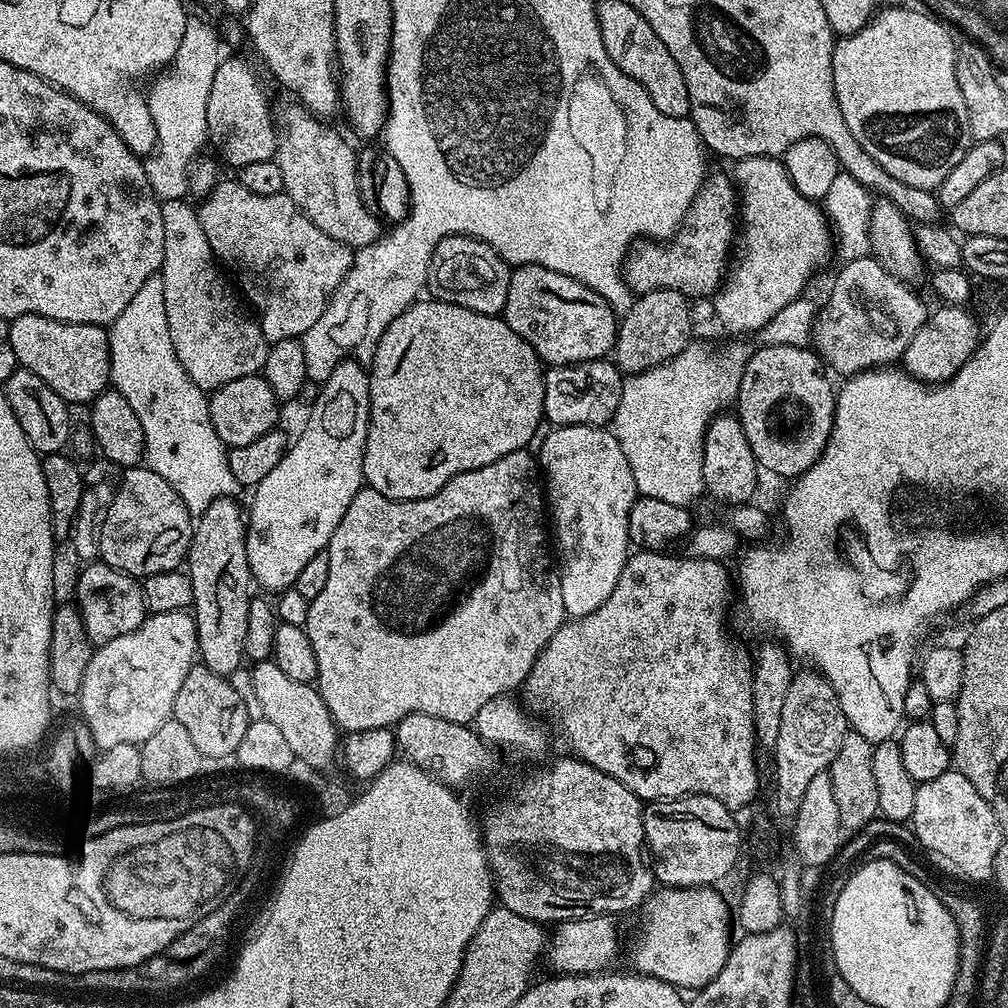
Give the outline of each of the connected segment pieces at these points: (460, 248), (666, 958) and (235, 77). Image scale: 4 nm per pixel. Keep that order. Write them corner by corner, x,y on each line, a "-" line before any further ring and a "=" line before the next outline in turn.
447,236
432,252
426,288
435,299
466,306
466,310
474,310
478,314
500,316
506,306
511,277
508,263
485,240
475,236
=
712,886
703,888
657,887
644,901
644,936
634,946
633,969
681,990
699,990
715,978
731,952
734,920
724,896
=
232,56
221,59
218,74
214,74
214,83
210,85
210,98
206,102
206,126
208,127
208,144
216,147
216,152
228,164
233,164
233,169
250,166
250,162
266,162
276,155
276,125
274,112
268,108
268,100
252,73
252,68
244,60

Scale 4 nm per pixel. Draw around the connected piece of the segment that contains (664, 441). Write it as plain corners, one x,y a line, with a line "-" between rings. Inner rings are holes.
689,342
682,354
662,366
629,375
622,386
622,398
618,398
618,410
610,425
618,446
622,446
622,454
626,454
626,462
630,462
637,493
683,508
688,508
699,496
705,495
702,462
708,424
715,416
735,405
744,367
754,351
753,345
728,344
717,352
711,352
706,345
696,343

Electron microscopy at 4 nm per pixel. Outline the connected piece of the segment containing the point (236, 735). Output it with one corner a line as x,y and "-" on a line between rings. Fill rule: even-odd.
197,662
192,665
190,674
186,674
178,695
174,698
171,719
182,722
182,727
190,733
194,746
198,746
201,756
208,762
224,760
227,756
228,759
235,757
238,742
242,742
250,723
249,701
246,696
244,701
243,694
232,682
229,677
214,674
214,670

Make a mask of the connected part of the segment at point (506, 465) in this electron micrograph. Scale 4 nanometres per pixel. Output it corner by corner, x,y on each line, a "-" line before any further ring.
527,450
506,454
502,458
498,458
498,462
490,462
490,466
478,466
478,470
460,472
457,476
452,476
450,482
446,482
446,486
442,486
442,490
438,490
438,494
430,494
430,498
391,500
382,494
378,494
378,490
367,486
361,488
358,494
354,494
354,502
350,502
346,514
342,514
342,522
338,522
338,530
334,530
326,551
330,558
330,575
326,577
326,586
318,593
318,598
307,601
308,613
305,614
304,620
302,619
302,627
310,638
310,646
314,648
314,658
316,659
314,687
320,693
322,702
326,702
326,710
330,710
330,718
336,723
337,729
344,734
357,732
358,730
392,728
402,718
406,718
406,714
431,714
434,718
446,718
446,722
471,725
475,715
478,714
478,710
482,710
482,706
491,704
494,698
511,693
513,691
511,688
519,689
523,685
524,680
534,666
534,662
540,657
540,651
548,645
552,635
566,620
566,613
562,606
560,574
554,567
554,556
550,551
550,536
546,531
546,500
542,495
541,481
538,479
538,460
535,455

